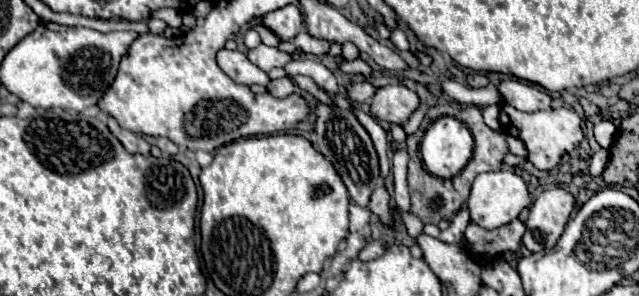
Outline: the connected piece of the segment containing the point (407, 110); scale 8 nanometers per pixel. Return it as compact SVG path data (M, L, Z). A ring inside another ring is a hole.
M387 85L377 89L371 103L371 115L379 121L403 125L419 107L419 103L419 95L405 85Z

